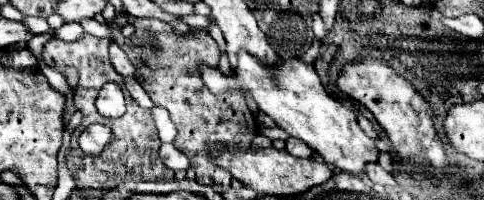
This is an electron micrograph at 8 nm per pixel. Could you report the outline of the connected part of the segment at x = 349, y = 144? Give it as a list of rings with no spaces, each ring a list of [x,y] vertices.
[[[240,51],[234,77],[224,77],[220,69],[210,69],[208,65],[200,65],[200,73],[204,85],[212,93],[232,91],[254,97],[258,109],[264,111],[278,127],[282,127],[290,137],[304,141],[308,147],[312,147],[312,151],[316,151],[328,165],[334,165],[338,171],[364,175],[366,163],[376,163],[380,157],[380,149],[376,147],[374,139],[362,133],[354,111],[328,95],[314,69],[314,63],[280,61],[280,65],[276,67],[266,67],[256,57]]]

